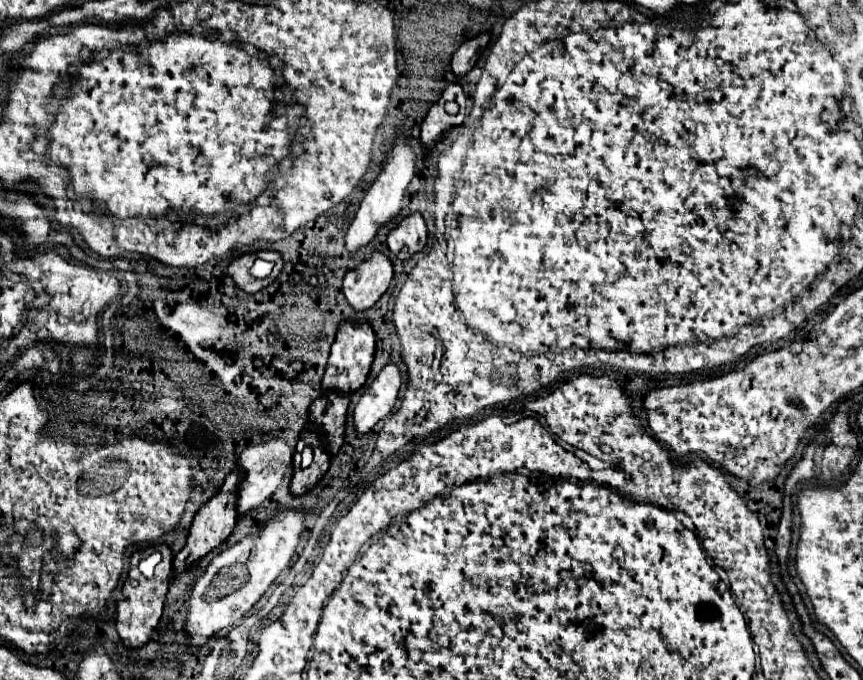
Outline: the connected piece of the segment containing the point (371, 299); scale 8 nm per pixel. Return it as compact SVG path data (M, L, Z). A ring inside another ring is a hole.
M375 250L369 260L361 262L357 268L349 270L343 278L343 292L347 302L355 310L371 308L381 294L389 288L393 278L393 264L391 260Z

